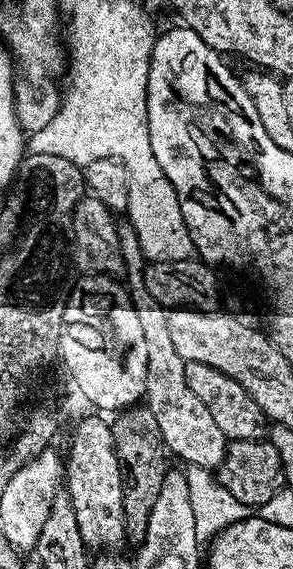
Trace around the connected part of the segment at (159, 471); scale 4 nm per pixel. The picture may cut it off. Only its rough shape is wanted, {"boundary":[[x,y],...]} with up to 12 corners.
{"boundary":[[145,405],[115,414],[126,539],[137,545],[168,470]]}

